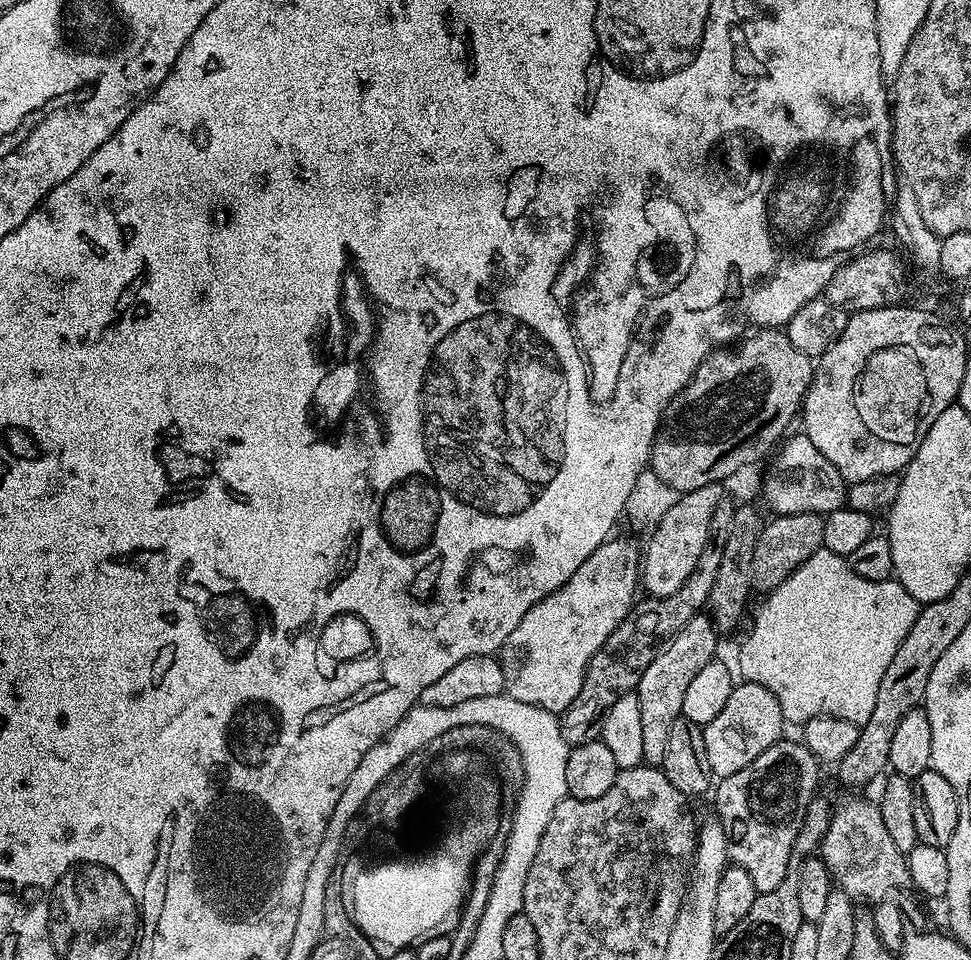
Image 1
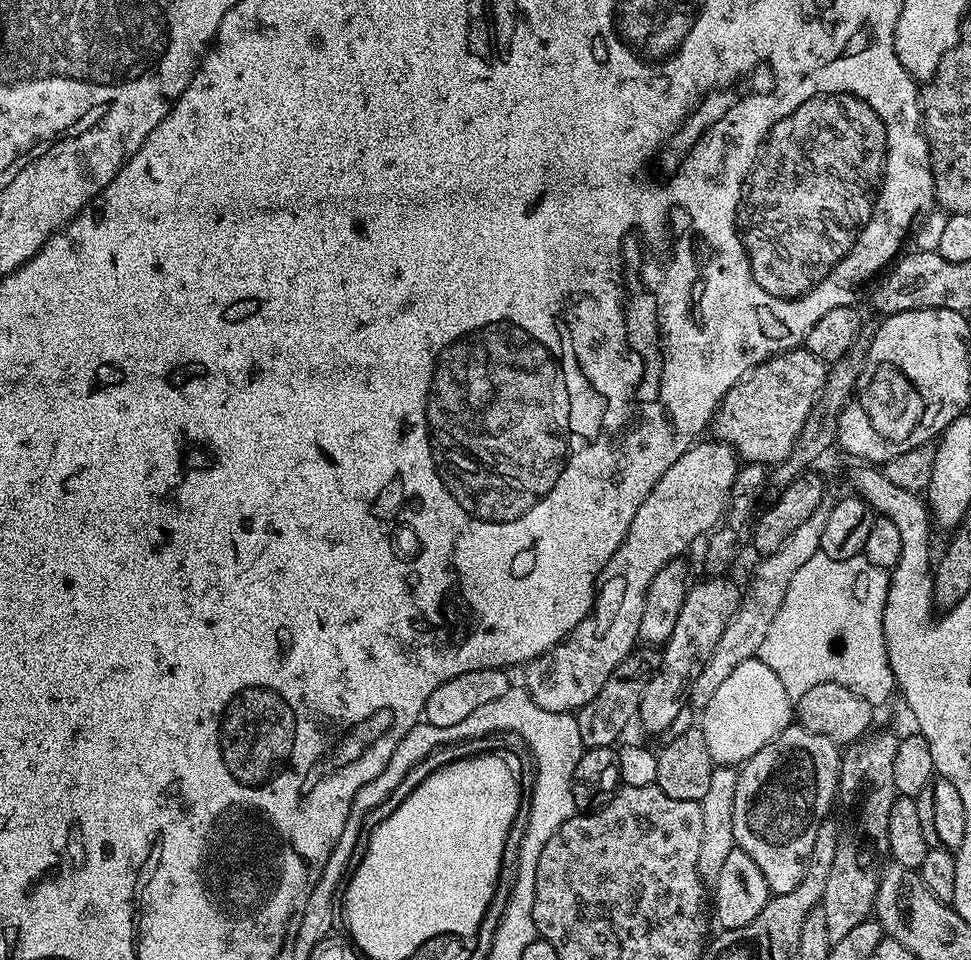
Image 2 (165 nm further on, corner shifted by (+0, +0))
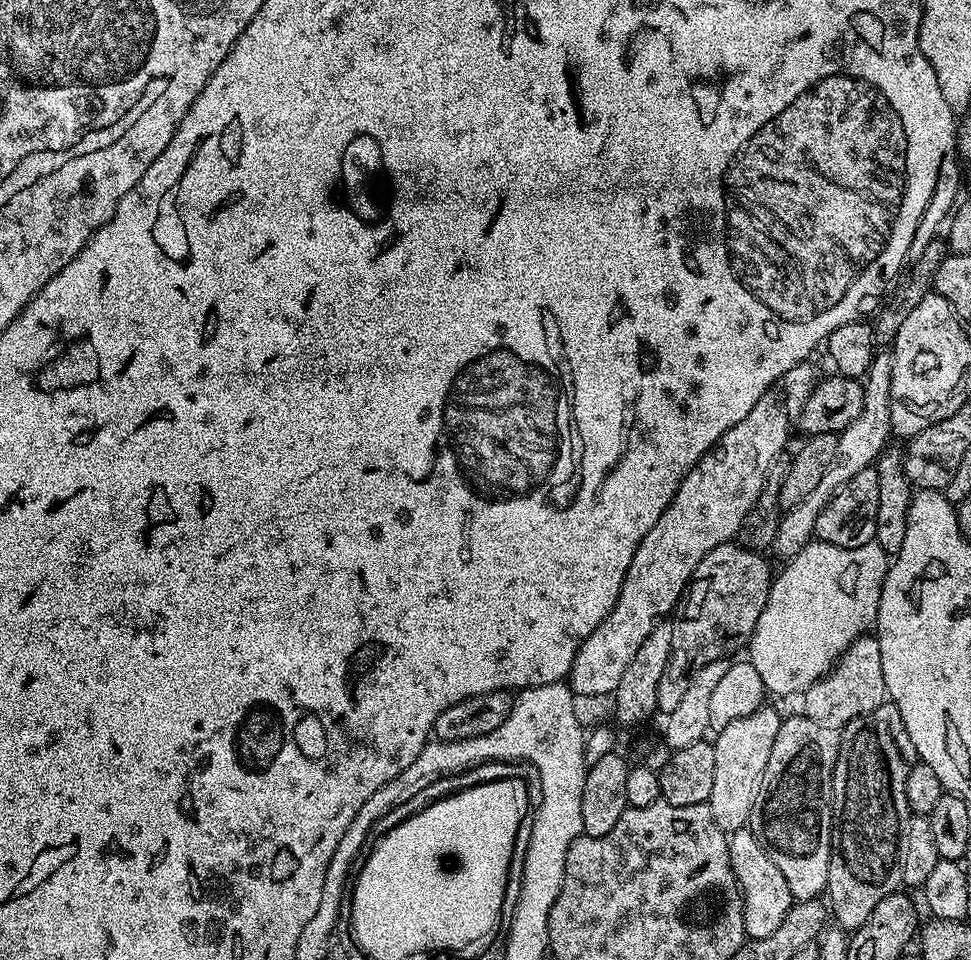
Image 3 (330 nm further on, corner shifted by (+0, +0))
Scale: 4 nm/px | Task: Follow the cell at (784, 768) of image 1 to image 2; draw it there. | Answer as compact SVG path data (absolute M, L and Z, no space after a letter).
M790 726L782 734L778 734L778 738L774 738L766 746L762 746L762 750L758 750L758 754L754 754L744 761L739 769L738 786L734 790L734 838L736 839L736 847L746 850L746 854L750 854L750 858L754 858L758 870L762 870L762 878L766 878L766 886L772 896L790 894L790 890L794 890L794 886L798 886L798 882L802 882L804 866L807 864L808 855L814 846L814 834L818 834L818 826L823 824L826 817L831 813L828 811L834 808L834 801L838 796L841 755L841 749L830 738L823 737L822 734L811 733L810 730L801 726Z

